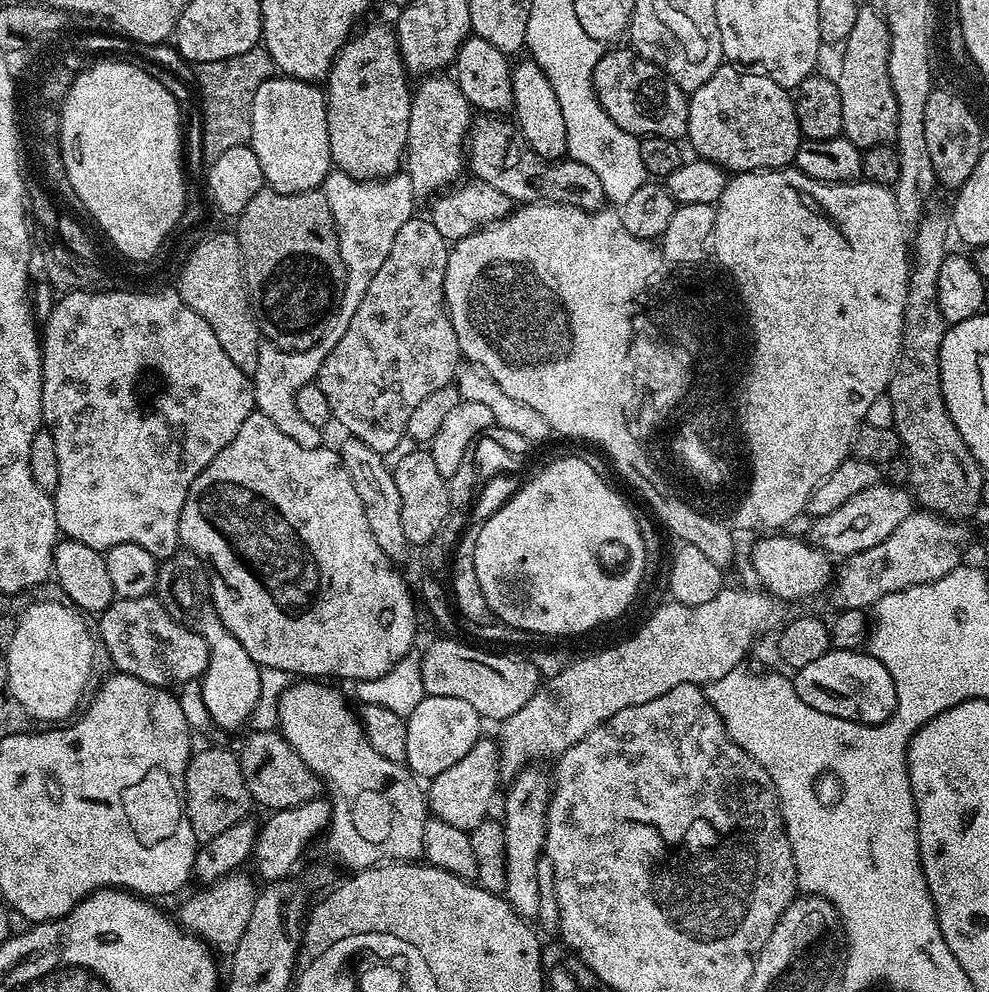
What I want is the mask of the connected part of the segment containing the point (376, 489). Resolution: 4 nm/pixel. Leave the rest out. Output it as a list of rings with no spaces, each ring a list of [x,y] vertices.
[[[344,438],[338,444],[342,458],[342,466],[346,466],[346,474],[350,474],[350,482],[354,482],[354,490],[358,490],[358,498],[362,498],[362,510],[366,510],[366,522],[370,525],[370,534],[378,541],[378,546],[394,562],[401,562],[408,556],[410,545],[406,533],[402,531],[402,497],[398,494],[398,482],[394,482],[392,469],[386,466],[383,455],[361,440]]]

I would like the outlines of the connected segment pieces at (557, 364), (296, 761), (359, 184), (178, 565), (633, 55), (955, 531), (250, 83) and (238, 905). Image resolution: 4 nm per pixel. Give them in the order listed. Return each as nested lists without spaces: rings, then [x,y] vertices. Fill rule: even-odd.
[[[524,204],[517,207],[511,216],[505,220],[497,220],[495,224],[489,224],[487,228],[481,228],[478,232],[471,232],[466,238],[455,241],[451,245],[448,261],[446,262],[446,278],[444,279],[444,303],[448,309],[448,317],[454,326],[454,334],[458,334],[458,346],[461,357],[469,365],[480,369],[502,388],[503,393],[514,398],[515,402],[525,403],[533,410],[538,410],[546,422],[549,423],[551,431],[564,436],[573,436],[576,440],[589,440],[597,444],[606,455],[612,459],[616,472],[632,488],[637,488],[644,495],[644,500],[656,511],[656,516],[677,536],[680,544],[695,546],[702,550],[714,566],[722,570],[727,569],[727,564],[736,556],[736,540],[729,532],[724,532],[720,524],[712,524],[712,520],[704,520],[704,516],[696,516],[696,512],[688,512],[684,504],[676,504],[668,492],[656,492],[656,484],[652,480],[644,480],[644,460],[640,456],[632,456],[636,452],[636,444],[632,444],[632,436],[624,432],[624,416],[620,416],[620,372],[624,372],[624,348],[628,348],[628,316],[636,312],[636,300],[644,296],[644,288],[652,288],[656,280],[660,280],[660,259],[664,255],[660,253],[659,247],[651,240],[634,238],[626,226],[622,226],[622,218],[619,211],[605,206],[597,208],[594,212],[587,212],[574,206],[565,204]]]
[[[252,730],[249,733],[244,745],[238,748],[238,755],[248,792],[257,805],[261,804],[262,807],[268,808],[267,810],[293,808],[302,806],[302,802],[310,802],[321,795],[322,782],[316,777],[314,770],[310,770],[306,762],[298,758],[290,742],[286,742],[286,738],[281,736],[279,731]]]
[[[333,170],[324,179],[322,191],[328,200],[330,214],[336,223],[338,248],[344,263],[344,290],[340,303],[332,313],[332,322],[324,331],[324,336],[314,347],[301,352],[287,352],[281,348],[275,348],[273,344],[261,343],[258,366],[250,374],[254,402],[256,403],[255,411],[266,414],[266,418],[270,418],[270,422],[274,422],[274,426],[278,426],[278,430],[282,430],[282,434],[287,434],[293,442],[298,442],[298,446],[307,448],[321,447],[322,430],[318,426],[310,426],[310,422],[306,422],[306,418],[302,418],[302,414],[298,414],[296,392],[302,386],[313,383],[319,377],[322,362],[330,354],[330,350],[334,350],[338,338],[342,338],[342,334],[346,334],[346,330],[350,326],[350,318],[354,318],[354,310],[358,310],[358,302],[362,302],[362,294],[366,294],[370,281],[374,279],[374,274],[378,274],[382,262],[386,262],[386,254],[390,254],[390,246],[394,246],[394,238],[398,238],[398,230],[402,230],[402,226],[406,226],[406,222],[413,219],[412,203],[417,203],[418,200],[418,197],[412,192],[407,171],[404,170],[397,172],[395,176],[385,176],[383,180],[356,180],[350,174]]]
[[[177,551],[176,555],[171,556],[169,560],[163,561],[157,567],[154,595],[157,600],[163,602],[164,608],[171,616],[179,617],[181,615],[180,608],[182,611],[188,612],[188,617],[186,617],[188,627],[194,629],[206,642],[208,647],[208,668],[204,671],[199,685],[202,702],[206,702],[209,721],[213,725],[217,724],[220,728],[240,728],[243,724],[247,725],[251,721],[252,711],[260,697],[261,667],[254,662],[254,658],[250,658],[250,654],[246,654],[246,650],[242,650],[242,642],[238,642],[238,638],[234,638],[234,634],[230,634],[230,630],[226,630],[226,626],[222,626],[222,618],[218,618],[218,614],[212,608],[208,573],[203,562],[190,551]]]
[[[633,49],[605,51],[592,71],[592,85],[606,114],[610,114],[610,118],[630,135],[637,138],[660,136],[675,141],[687,135],[687,93],[670,81],[656,64],[642,59]]]
[[[914,510],[903,522],[898,522],[898,530],[894,530],[890,538],[878,542],[878,546],[870,546],[870,550],[847,557],[841,563],[844,565],[835,569],[834,583],[830,588],[833,609],[868,610],[886,598],[886,594],[934,582],[950,574],[961,567],[963,560],[960,559],[968,548],[968,526],[947,516],[937,516],[935,512]]]
[[[263,46],[246,50],[246,54],[238,54],[234,58],[222,58],[222,62],[206,62],[195,65],[194,84],[200,87],[200,116],[204,119],[204,129],[200,132],[200,148],[204,151],[205,161],[216,160],[226,150],[234,150],[234,146],[248,144],[252,138],[252,107],[254,106],[254,90],[262,86],[274,72],[270,54]]]
[[[235,870],[216,880],[213,884],[201,887],[201,892],[196,892],[180,908],[178,923],[181,928],[199,936],[213,953],[230,954],[238,946],[238,938],[246,930],[250,922],[250,914],[254,910],[257,885],[252,885],[253,877],[247,876],[244,870]],[[252,879],[252,880],[251,880]]]

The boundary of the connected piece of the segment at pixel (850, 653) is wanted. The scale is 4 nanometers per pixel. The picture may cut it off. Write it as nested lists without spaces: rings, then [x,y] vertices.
[[[832,648],[822,658],[795,669],[798,698],[822,714],[857,720],[859,724],[883,724],[894,711],[896,687],[886,666],[871,651]]]

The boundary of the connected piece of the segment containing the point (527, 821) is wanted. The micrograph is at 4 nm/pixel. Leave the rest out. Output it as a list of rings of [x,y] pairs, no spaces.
[[[526,766],[511,779],[504,800],[504,837],[506,838],[506,890],[505,900],[520,917],[532,920],[540,912],[541,887],[538,884],[537,864],[541,861],[544,838],[545,818],[551,796],[549,773],[538,766]]]

